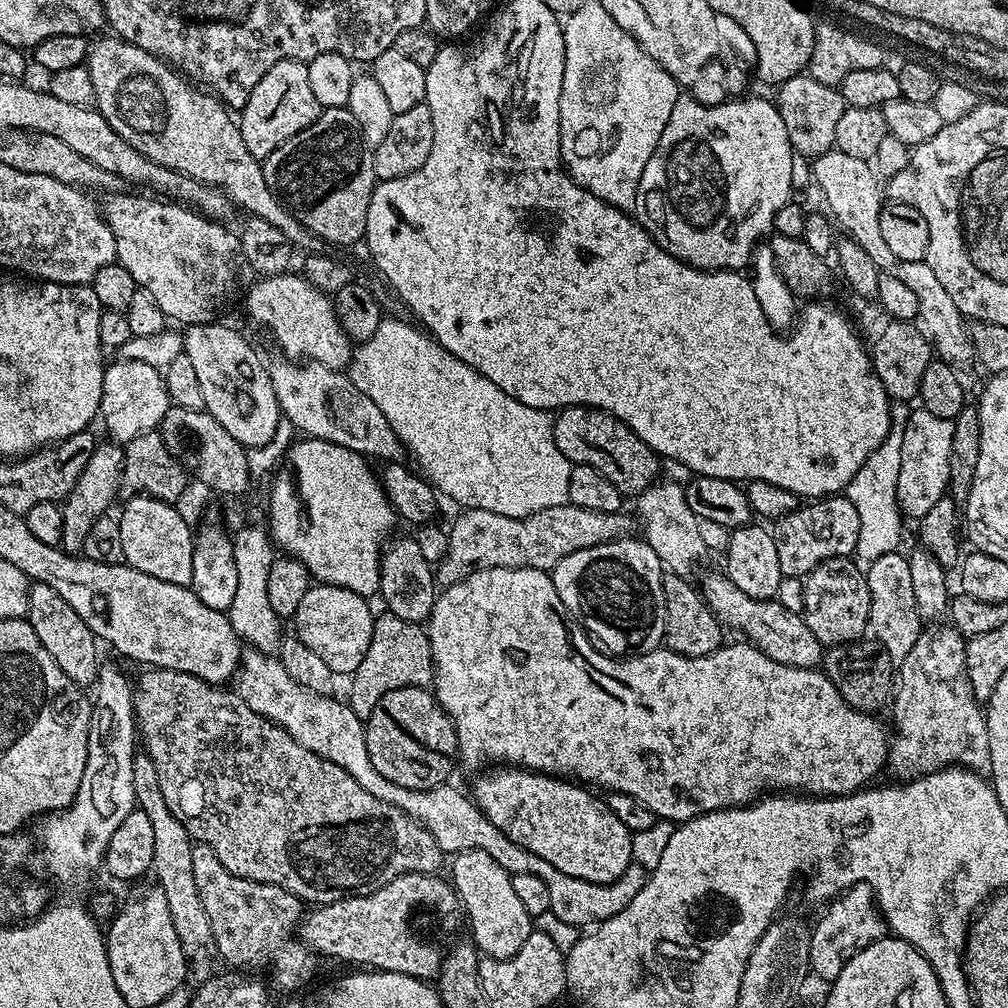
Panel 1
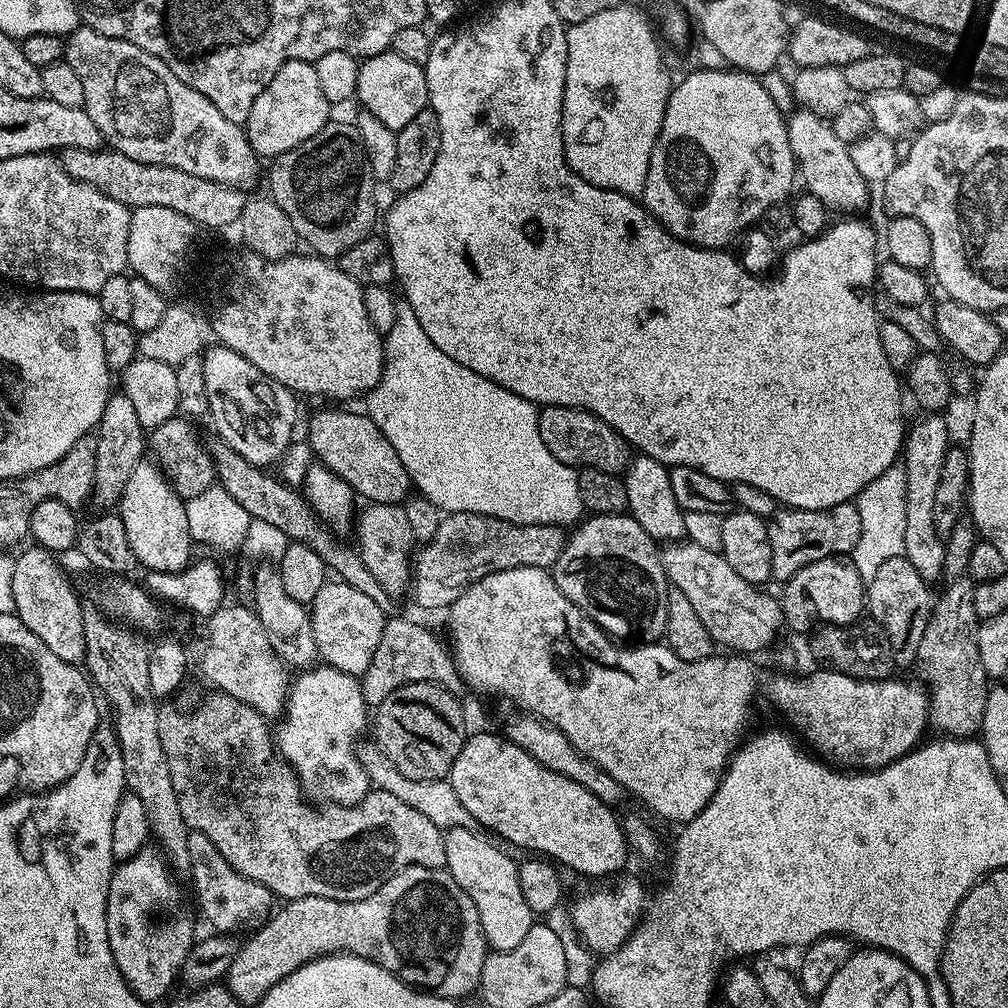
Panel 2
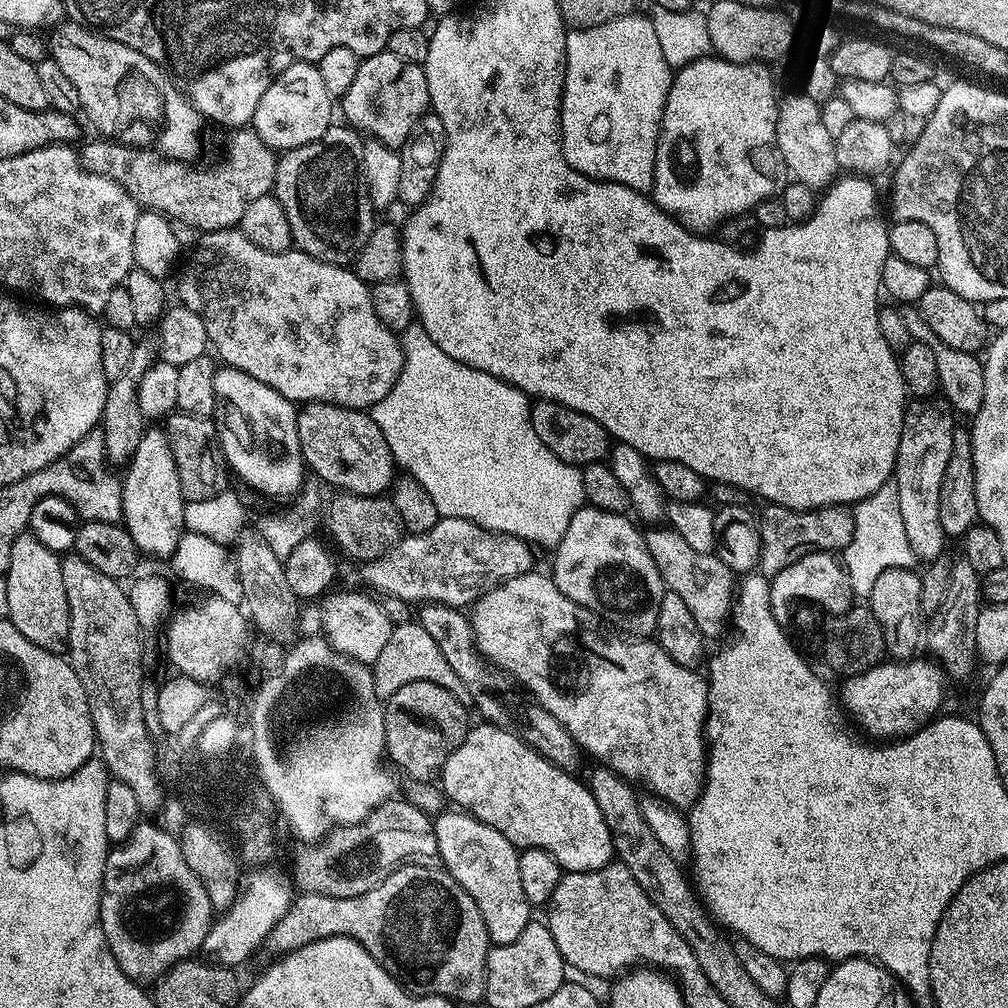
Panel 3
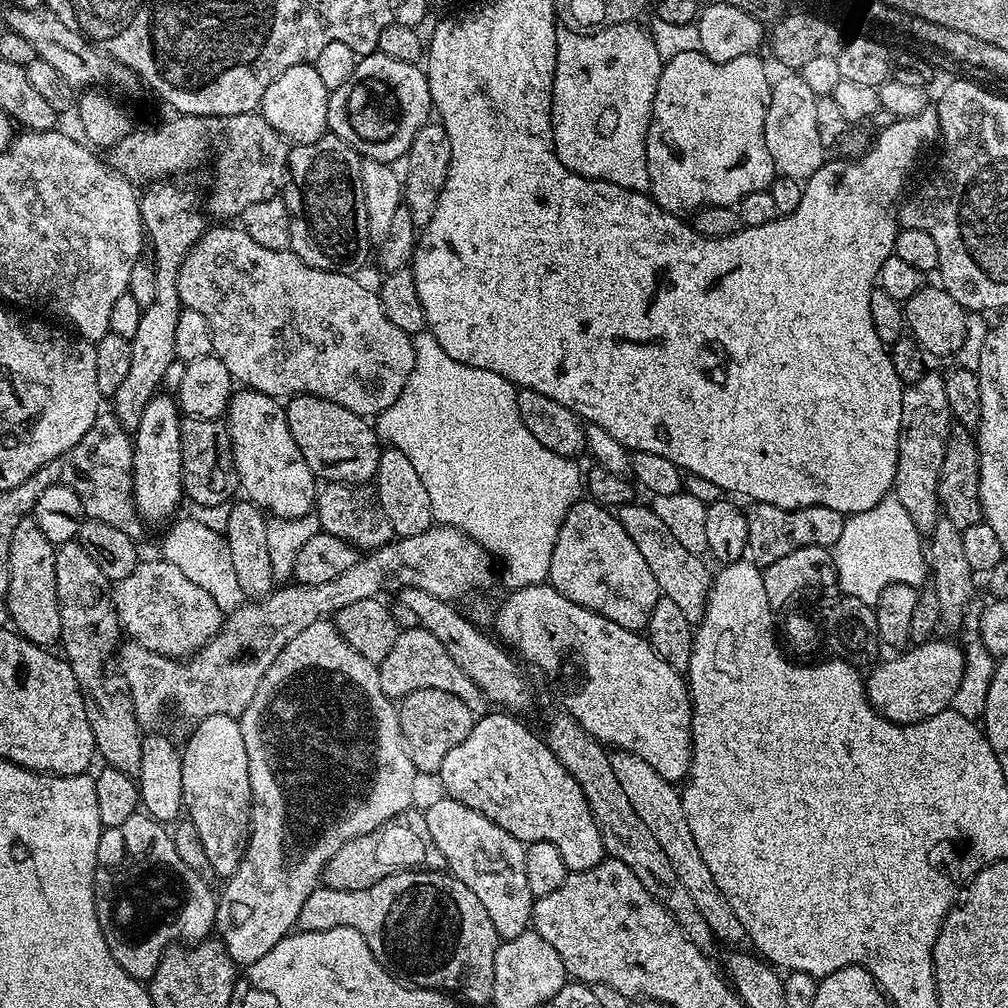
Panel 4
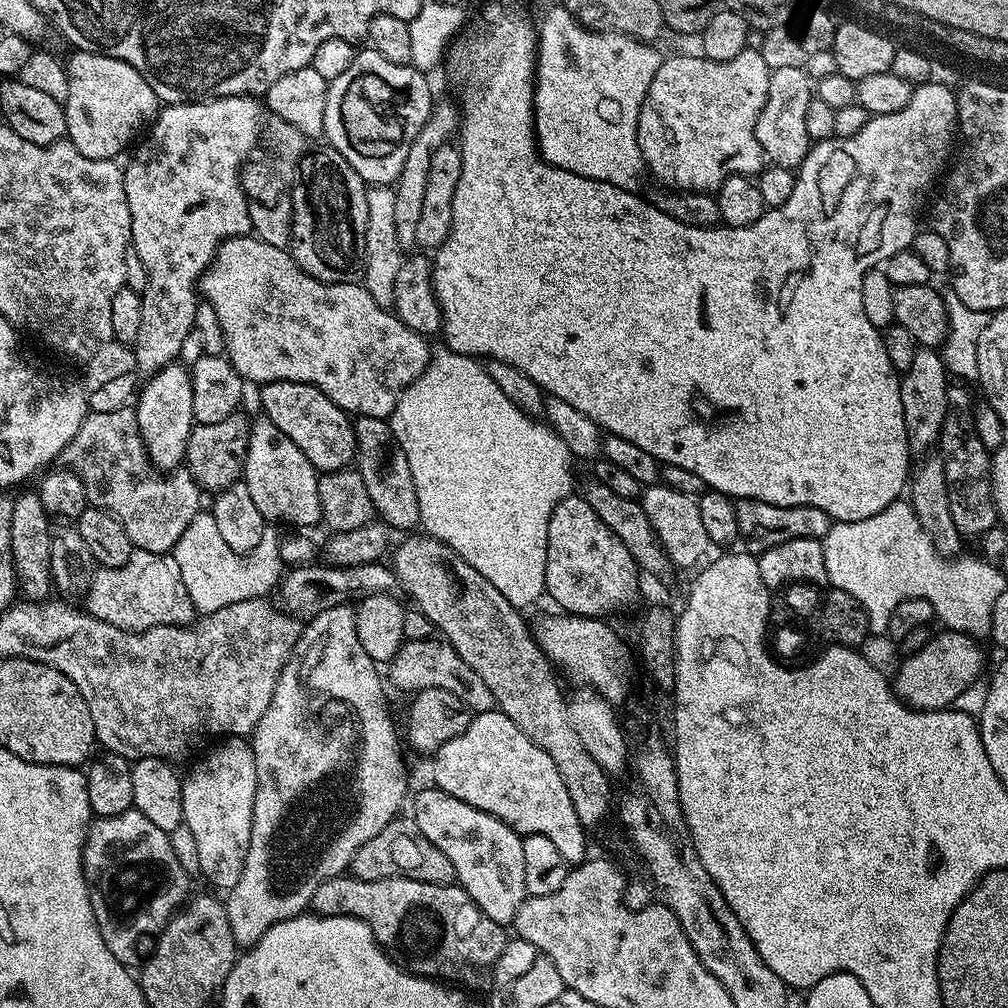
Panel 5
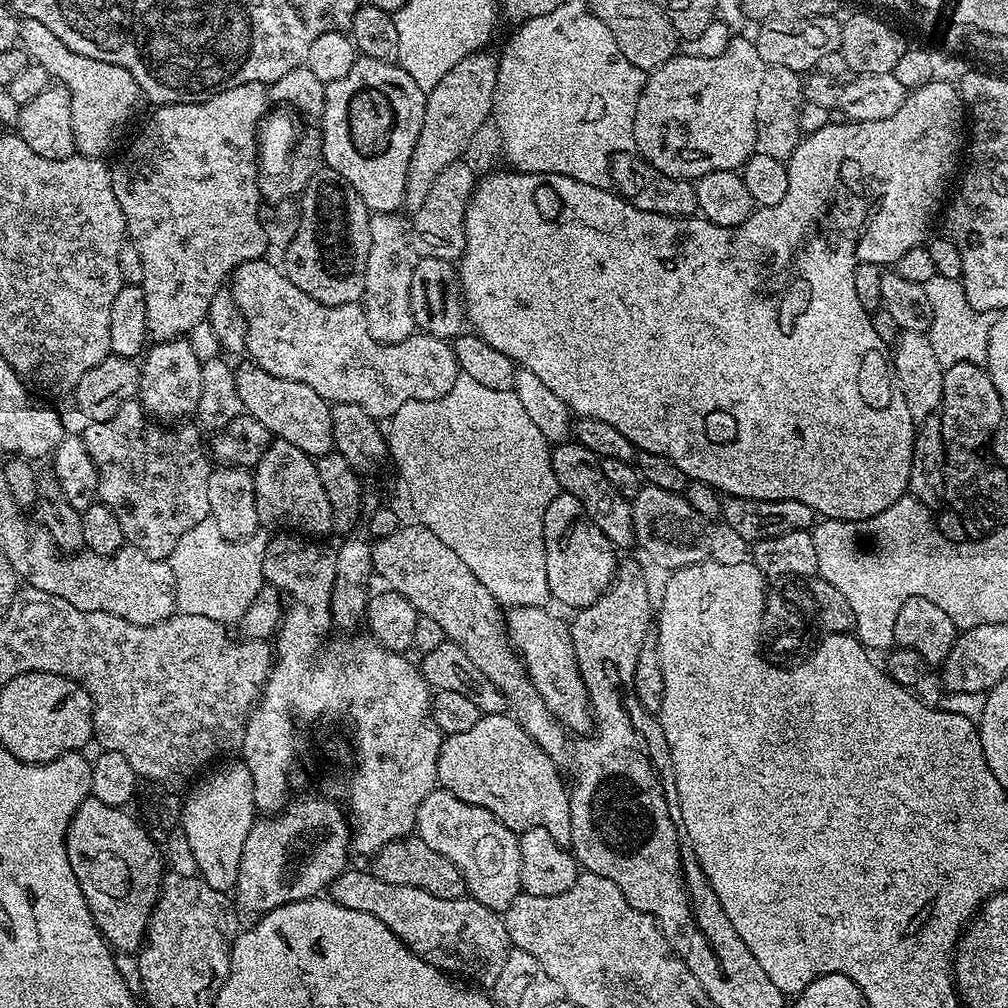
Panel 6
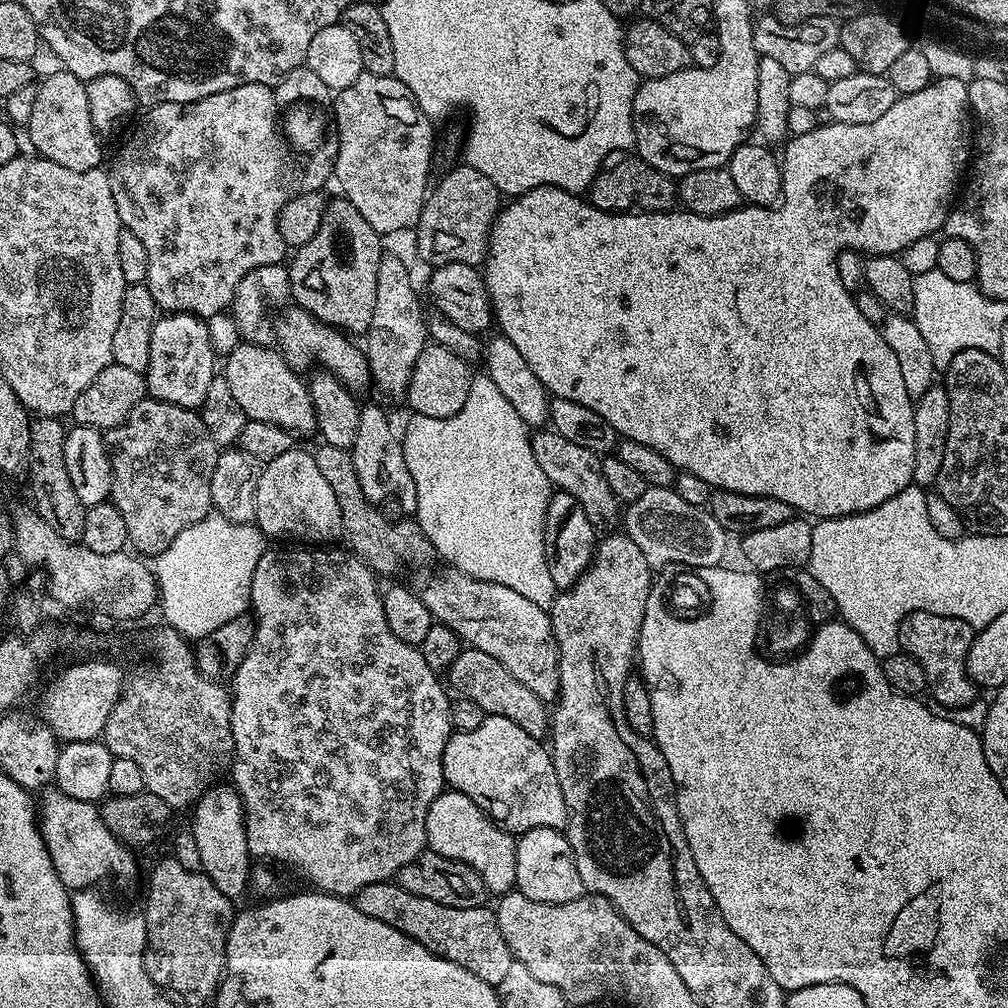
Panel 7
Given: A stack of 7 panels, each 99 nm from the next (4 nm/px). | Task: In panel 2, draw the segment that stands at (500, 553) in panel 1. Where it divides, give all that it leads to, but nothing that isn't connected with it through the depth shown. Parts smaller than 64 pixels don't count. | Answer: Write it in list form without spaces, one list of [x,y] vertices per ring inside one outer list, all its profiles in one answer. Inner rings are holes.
[[[449,512],[441,519],[434,538],[423,541],[415,553],[412,561],[410,596],[413,596],[424,608],[447,610],[474,582],[495,572],[514,570],[515,568],[551,569],[555,565],[556,559],[562,554],[565,543],[565,529],[558,524],[515,524],[482,514]]]

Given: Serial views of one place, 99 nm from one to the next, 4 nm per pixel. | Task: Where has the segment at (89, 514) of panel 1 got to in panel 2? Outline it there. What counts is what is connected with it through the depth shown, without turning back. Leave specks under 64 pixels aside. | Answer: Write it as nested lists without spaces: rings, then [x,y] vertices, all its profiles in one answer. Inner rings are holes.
[[[113,394],[106,402],[106,410],[94,429],[94,435],[98,442],[98,458],[94,464],[94,486],[90,504],[91,507],[96,507],[96,510],[112,510],[119,505],[126,490],[126,482],[130,482],[130,474],[134,474],[134,466],[138,466],[145,459],[146,429],[142,422],[138,422],[138,414],[131,405],[130,398]]]

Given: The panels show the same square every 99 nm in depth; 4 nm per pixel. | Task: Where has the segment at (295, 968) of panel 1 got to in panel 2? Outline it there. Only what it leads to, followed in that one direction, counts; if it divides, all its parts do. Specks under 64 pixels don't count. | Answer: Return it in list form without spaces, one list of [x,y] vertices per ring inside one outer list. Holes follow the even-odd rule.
[[[189,831],[188,846],[190,848],[190,866],[188,872],[192,876],[192,888],[196,891],[196,900],[200,903],[200,912],[208,919],[208,924],[220,934],[236,934],[239,928],[247,926],[251,920],[260,922],[273,911],[274,897],[270,889],[238,874],[222,854],[218,854],[218,846],[206,838],[206,834]]]

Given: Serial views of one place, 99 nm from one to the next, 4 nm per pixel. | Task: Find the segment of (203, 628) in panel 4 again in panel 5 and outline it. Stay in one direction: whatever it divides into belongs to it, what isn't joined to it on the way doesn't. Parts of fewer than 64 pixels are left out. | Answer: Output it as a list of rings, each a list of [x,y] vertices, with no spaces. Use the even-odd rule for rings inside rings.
[[[134,550],[126,566],[97,567],[88,582],[83,600],[83,607],[89,616],[131,632],[145,632],[154,626],[171,624],[183,626],[193,623],[197,615],[196,607],[190,602],[190,594],[186,594],[182,570],[178,570],[178,562],[171,554],[159,556]]]

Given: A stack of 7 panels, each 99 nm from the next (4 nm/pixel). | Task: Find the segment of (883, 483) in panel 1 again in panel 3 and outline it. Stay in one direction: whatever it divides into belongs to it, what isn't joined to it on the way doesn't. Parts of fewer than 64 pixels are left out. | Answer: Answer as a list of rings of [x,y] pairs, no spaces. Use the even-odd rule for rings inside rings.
[[[895,483],[884,484],[874,490],[874,494],[860,501],[855,505],[852,517],[854,538],[850,546],[843,550],[842,563],[853,593],[857,597],[867,598],[880,574],[891,568],[912,568],[918,559],[906,540],[905,523],[902,522],[901,507],[898,506],[898,486]]]

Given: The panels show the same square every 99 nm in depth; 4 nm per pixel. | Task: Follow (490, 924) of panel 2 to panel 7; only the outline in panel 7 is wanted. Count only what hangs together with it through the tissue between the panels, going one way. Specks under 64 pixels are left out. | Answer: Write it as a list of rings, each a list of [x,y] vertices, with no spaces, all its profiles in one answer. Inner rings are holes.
[[[445,790],[426,814],[427,847],[446,858],[454,858],[474,870],[486,882],[489,893],[499,898],[516,888],[516,840],[489,818],[466,794]]]

